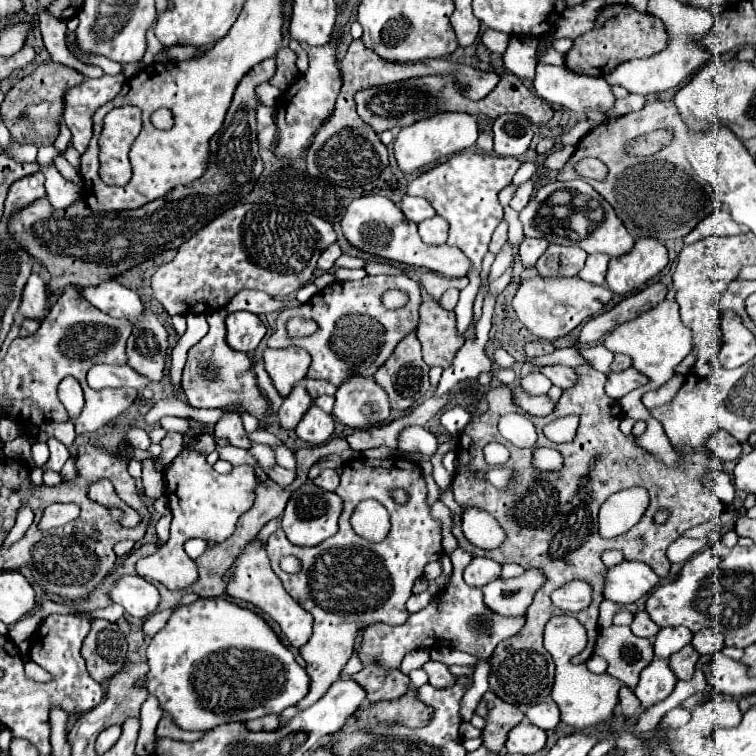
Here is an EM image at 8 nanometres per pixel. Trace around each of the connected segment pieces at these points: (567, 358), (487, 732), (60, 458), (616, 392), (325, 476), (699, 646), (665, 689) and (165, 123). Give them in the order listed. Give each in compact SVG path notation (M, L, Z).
M571 347L571 349L557 349L551 355L539 357L539 359L531 359L537 365L567 365L567 367L579 367L579 365L587 365L587 359L581 357L579 349Z
M485 693L475 713L485 719L481 739L483 747L491 753L501 753L505 749L507 733L525 717L515 705L501 701L495 693Z
M54 437L49 438L47 444L50 450L50 457L43 471L53 470L60 472L70 457L70 453L66 446Z
M629 367L629 369L621 371L621 373L611 373L609 375L609 379L605 383L605 393L611 399L619 401L623 395L627 395L629 391L633 391L633 389L645 385L645 383L647 383L647 377L641 375L637 369Z
M325 469L317 479L313 479L313 483L323 491L335 491L339 485L339 473L335 469Z
M701 629L693 635L691 645L699 651L699 655L717 655L723 649L723 635L711 629Z
M653 659L643 671L641 671L641 679L637 683L637 687L633 689L637 699L641 701L641 707L653 707L655 703L663 701L665 697L671 695L671 691L675 689L675 673L671 671L669 663L665 659Z
M161 108L155 111L151 116L153 125L161 130L171 129L174 124L174 119L171 111L166 108Z

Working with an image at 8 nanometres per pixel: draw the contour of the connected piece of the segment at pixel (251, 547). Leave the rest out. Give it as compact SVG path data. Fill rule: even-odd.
M253 539L247 545L247 549L237 557L237 561L235 561L235 577L227 585L227 593L239 603L257 607L263 615L267 615L271 621L281 625L281 631L285 633L285 637L289 639L289 643L293 647L301 647L301 645L305 645L309 641L311 625L313 625L311 613L303 611L303 607L299 607L299 603L295 603L295 599L291 599L291 595L283 589L279 577L271 569L271 563L269 563L269 557L267 557L263 545L257 539Z

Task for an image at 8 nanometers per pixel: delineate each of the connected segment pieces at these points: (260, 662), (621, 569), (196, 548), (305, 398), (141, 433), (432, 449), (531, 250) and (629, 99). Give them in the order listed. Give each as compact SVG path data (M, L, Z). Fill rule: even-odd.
M211 597L211 599L197 599L195 603L189 605L181 605L179 609L173 611L173 615L169 617L167 625L151 639L149 647L147 647L147 663L149 663L149 673L147 673L147 691L151 695L157 697L159 707L175 721L177 727L187 729L187 731L209 731L217 725L223 723L233 723L233 721L249 721L249 719L257 719L263 715L279 715L283 709L297 705L309 691L309 675L305 673L305 669L295 661L295 655L281 643L281 639L277 637L277 633L269 627L269 623L257 615L255 611L241 607L225 597Z
M623 561L605 575L603 597L615 603L635 603L659 585L659 577L647 563Z
M191 539L191 541L185 543L185 553L191 559L197 559L207 547L209 547L209 541L205 541L205 539Z
M299 383L291 395L287 399L283 399L283 405L279 409L279 425L287 431L293 431L299 421L303 419L303 415L307 413L307 409L311 407L313 399L309 397L307 389L303 387L303 383Z
M129 425L127 427L127 443L133 445L133 447L139 447L139 449L147 449L151 445L149 437L147 437L147 431L137 427L137 425Z
M407 427L399 437L399 449L433 457L439 449L439 441L431 431L425 431L423 427Z
M525 239L523 243L521 243L521 247L519 247L519 257L521 257L521 263L523 263L523 267L525 269L529 269L529 267L533 267L535 263L537 263L537 259L545 253L545 249L549 247L549 243L547 243L547 239Z
M627 95L625 99L619 99L617 101L617 105L607 113L607 116L622 116L629 112L639 111L639 109L645 107L645 103L647 103L647 97L643 97L643 95Z

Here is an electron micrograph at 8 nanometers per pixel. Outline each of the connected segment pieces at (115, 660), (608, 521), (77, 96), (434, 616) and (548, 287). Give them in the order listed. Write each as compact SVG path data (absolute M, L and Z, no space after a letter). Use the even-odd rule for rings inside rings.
M93 619L81 655L87 661L89 675L97 683L115 675L127 661L127 641L119 625L105 619Z
M634 487L611 495L598 514L599 533L617 537L637 524L649 505L649 495L642 487Z
M103 75L99 79L85 79L79 87L71 87L65 91L63 121L73 135L71 145L79 153L87 151L89 139L93 135L91 115L95 113L97 107L115 99L115 95L123 87L123 81L125 81L123 75L117 75L117 77Z
M458 548L450 556L453 566L451 583L437 593L437 597L421 611L413 613L407 623L391 627L385 623L375 623L365 629L365 641L361 647L361 661L363 665L369 663L381 663L387 669L397 669L403 661L403 657L409 651L415 649L433 649L437 647L453 647L457 651L465 651L469 655L475 655L477 659L489 659L495 651L497 643L501 643L507 637L513 637L519 633L519 629L525 625L525 617L507 619L501 615L491 613L491 609L483 603L483 591L465 585L461 569L470 563L472 556L465 550Z
M529 277L521 279L519 289L513 299L513 309L519 321L539 339L559 339L571 333L577 325L589 317L601 313L611 301L613 291L607 285L593 285L579 277Z

